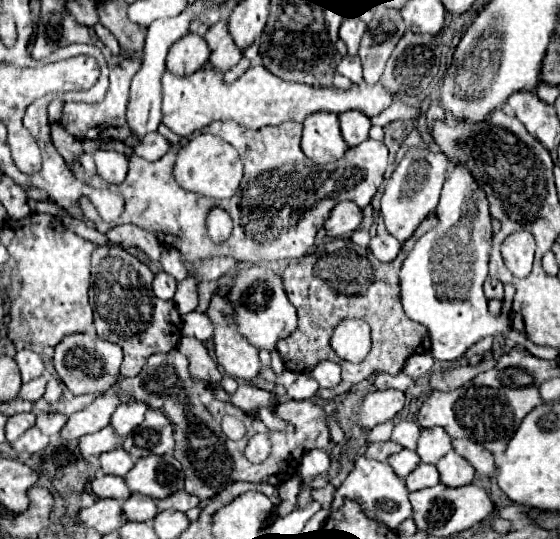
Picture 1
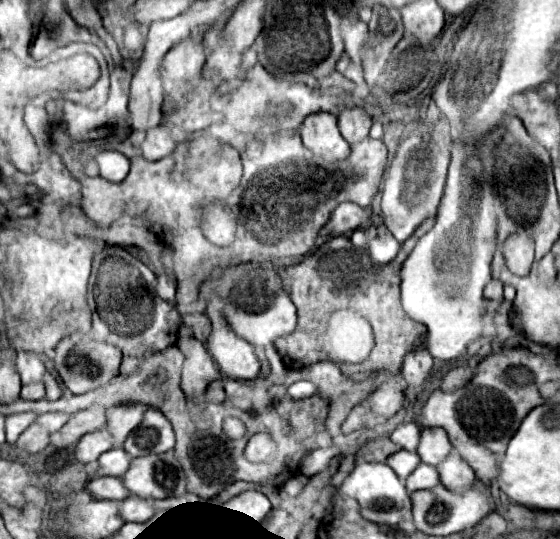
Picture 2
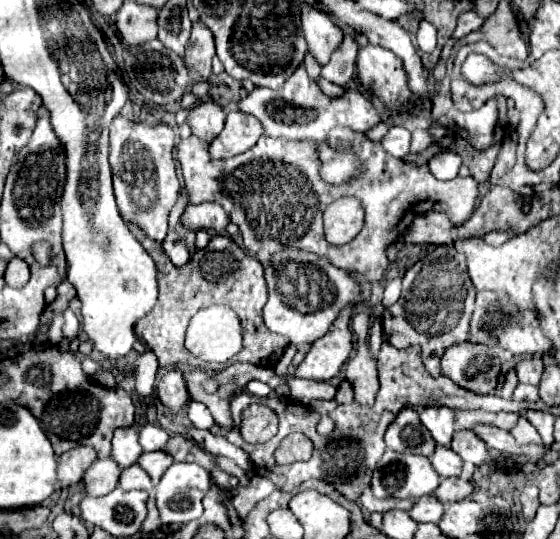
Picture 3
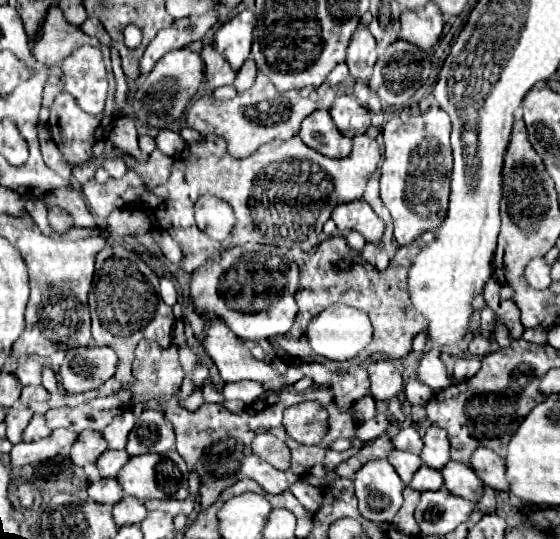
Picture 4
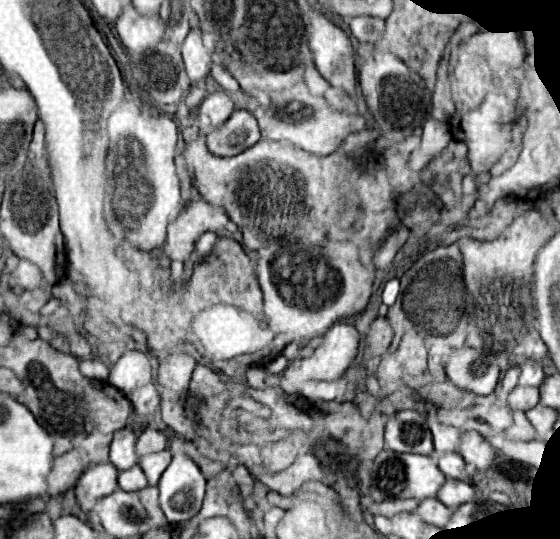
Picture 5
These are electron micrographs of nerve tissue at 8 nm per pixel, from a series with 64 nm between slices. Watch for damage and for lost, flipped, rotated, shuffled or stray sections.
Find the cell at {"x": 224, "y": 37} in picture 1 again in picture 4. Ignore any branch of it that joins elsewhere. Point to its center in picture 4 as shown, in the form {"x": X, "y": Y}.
{"x": 217, "y": 73}

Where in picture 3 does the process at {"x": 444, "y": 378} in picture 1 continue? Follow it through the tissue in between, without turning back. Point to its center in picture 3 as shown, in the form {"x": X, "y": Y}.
{"x": 105, "y": 379}

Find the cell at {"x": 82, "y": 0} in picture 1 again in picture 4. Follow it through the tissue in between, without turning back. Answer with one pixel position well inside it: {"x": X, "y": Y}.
{"x": 91, "y": 26}

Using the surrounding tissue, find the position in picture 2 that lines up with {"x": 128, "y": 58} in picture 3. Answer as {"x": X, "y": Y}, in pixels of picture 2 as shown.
{"x": 431, "y": 58}

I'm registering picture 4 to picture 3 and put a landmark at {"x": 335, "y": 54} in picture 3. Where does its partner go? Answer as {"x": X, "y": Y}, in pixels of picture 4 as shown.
{"x": 224, "y": 54}

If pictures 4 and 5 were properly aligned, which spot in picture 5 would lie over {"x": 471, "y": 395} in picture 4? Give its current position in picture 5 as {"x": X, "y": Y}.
{"x": 88, "y": 395}

